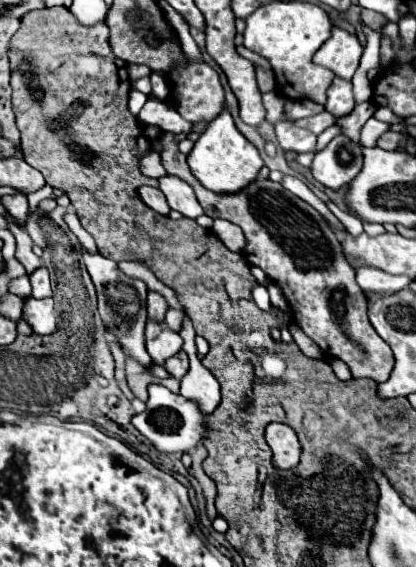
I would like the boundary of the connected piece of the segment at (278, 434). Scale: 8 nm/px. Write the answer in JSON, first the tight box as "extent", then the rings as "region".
{"extent":[266,423,300,469],"region":[[[282,423],[266,425],[266,443],[272,449],[272,463],[278,469],[292,469],[300,461],[300,443],[292,427]]]}

